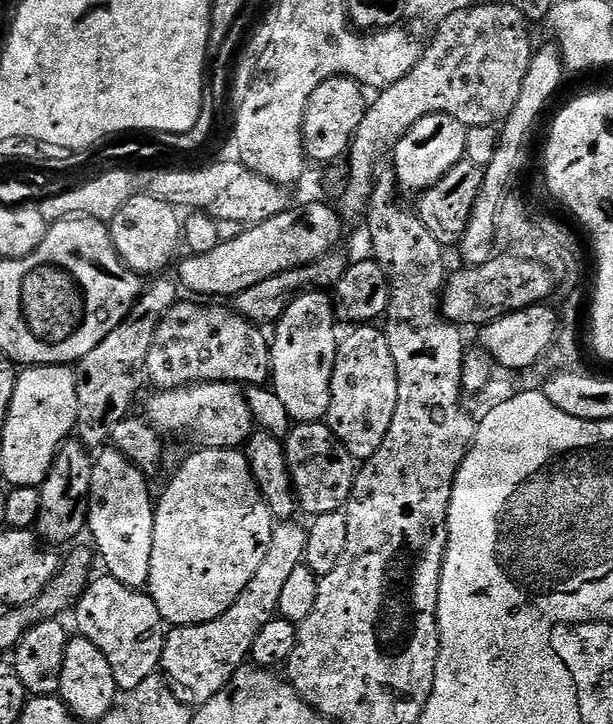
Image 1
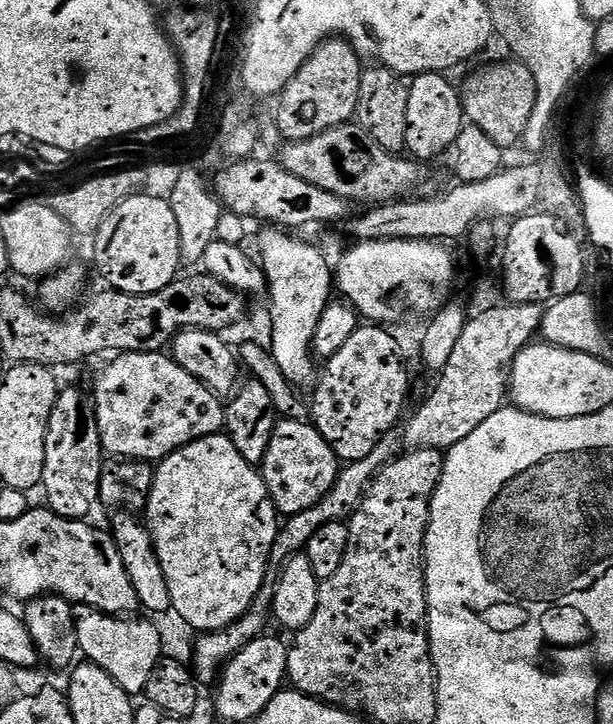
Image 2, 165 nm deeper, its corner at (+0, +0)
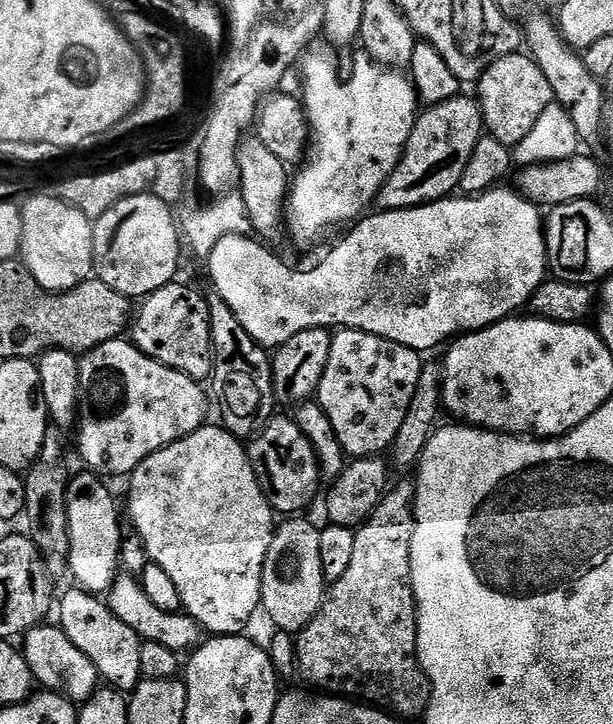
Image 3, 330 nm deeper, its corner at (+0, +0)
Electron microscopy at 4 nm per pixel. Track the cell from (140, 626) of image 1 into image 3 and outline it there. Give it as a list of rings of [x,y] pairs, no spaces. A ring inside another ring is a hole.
[[[72,586],[72,589],[69,590],[68,593],[65,594],[64,597],[59,597],[58,600],[58,612],[60,608],[60,620],[58,620],[58,626],[62,631],[66,634],[66,638],[70,638],[70,642],[74,642],[74,646],[78,646],[78,650],[82,650],[82,654],[86,654],[86,658],[90,658],[90,662],[94,662],[94,670],[98,670],[98,674],[100,675],[101,681],[107,687],[121,693],[121,694],[131,694],[132,691],[134,691],[137,686],[139,686],[140,681],[142,679],[141,677],[141,645],[142,641],[140,639],[140,636],[138,634],[134,634],[134,630],[130,630],[130,626],[126,626],[126,622],[122,622],[122,618],[118,618],[116,615],[113,614],[108,608],[107,603],[99,595],[93,594],[91,592],[87,592],[83,590],[83,588],[79,586]]]

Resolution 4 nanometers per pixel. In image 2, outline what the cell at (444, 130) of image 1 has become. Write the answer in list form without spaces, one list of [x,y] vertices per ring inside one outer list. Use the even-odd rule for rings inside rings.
[[[423,72],[421,76],[411,77],[408,84],[408,109],[406,110],[406,149],[417,161],[429,162],[451,149],[466,123],[460,88],[448,81],[443,72]]]

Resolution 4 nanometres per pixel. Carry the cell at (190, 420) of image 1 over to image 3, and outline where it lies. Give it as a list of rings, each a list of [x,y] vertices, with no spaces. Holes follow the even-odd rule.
[[[131,339],[102,342],[102,346],[83,353],[79,357],[79,364],[80,395],[76,444],[80,447],[81,458],[89,464],[87,467],[93,473],[104,478],[131,477],[134,469],[146,458],[150,458],[150,454],[205,427],[207,420],[204,419],[208,416],[210,400],[206,392],[204,397],[204,392],[200,389],[203,388],[201,381],[192,380],[186,374],[150,359],[146,354],[142,354],[142,350],[136,348]]]

